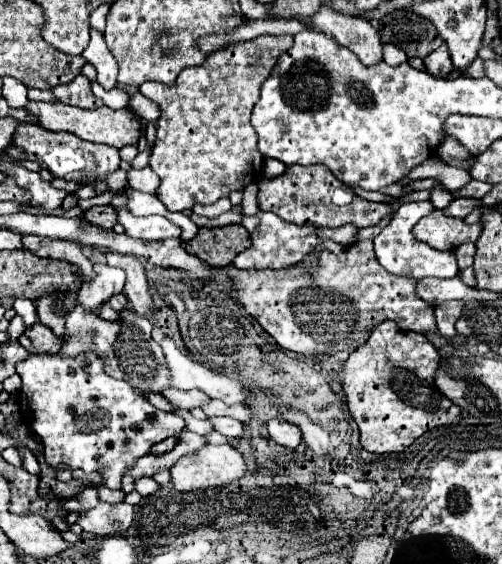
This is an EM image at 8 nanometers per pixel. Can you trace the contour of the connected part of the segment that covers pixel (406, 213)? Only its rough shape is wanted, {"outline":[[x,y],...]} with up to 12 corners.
{"outline":[[432,201],[402,203],[374,239],[380,265],[394,275],[450,279],[454,253],[432,249],[412,227]]}

